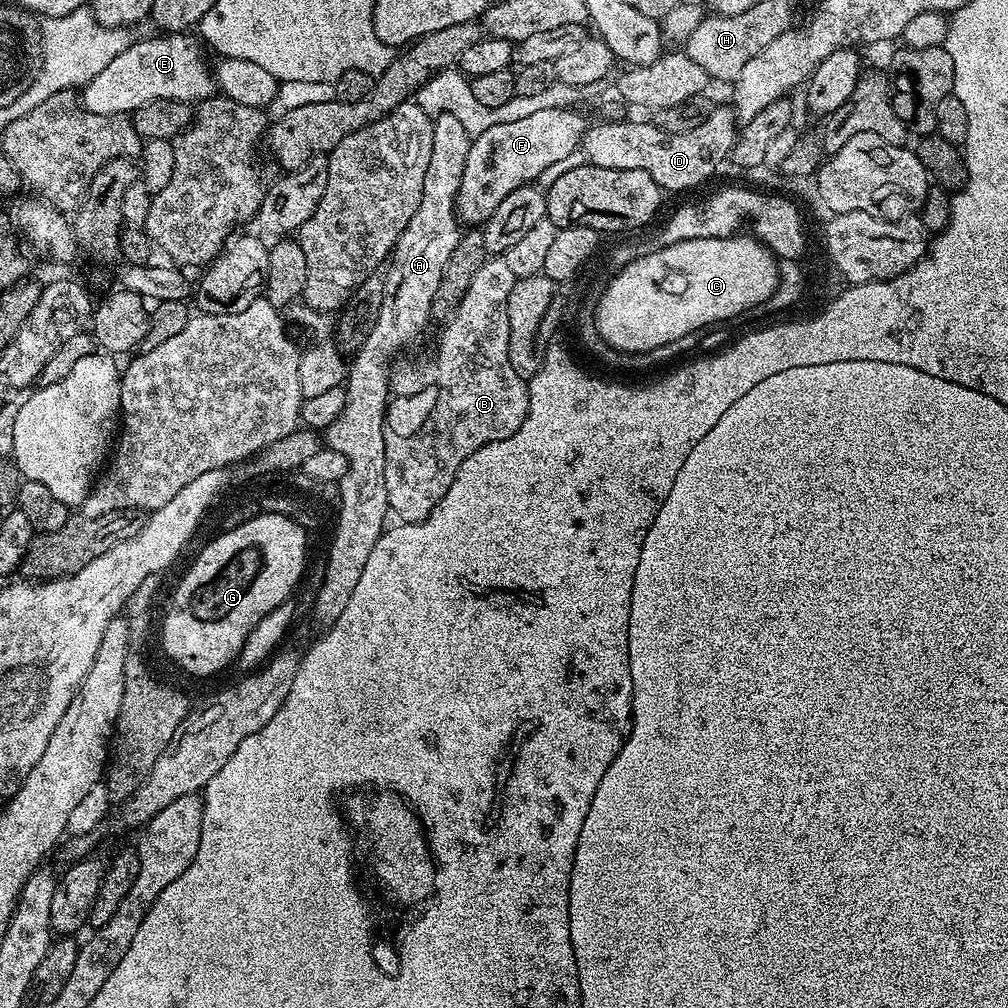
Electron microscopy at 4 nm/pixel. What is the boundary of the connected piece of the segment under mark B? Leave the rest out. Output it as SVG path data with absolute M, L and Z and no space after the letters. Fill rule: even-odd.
M489 258L474 274L460 304L443 321L440 341L432 360L421 368L408 364L395 369L390 392L395 397L388 405L387 424L384 430L384 473L386 474L386 498L391 515L405 524L417 524L432 513L434 506L450 490L456 471L482 446L510 438L528 417L528 385L525 377L514 370L510 362L510 318L508 299L514 290L517 276L506 266L503 258ZM427 392L436 392L428 404Z

